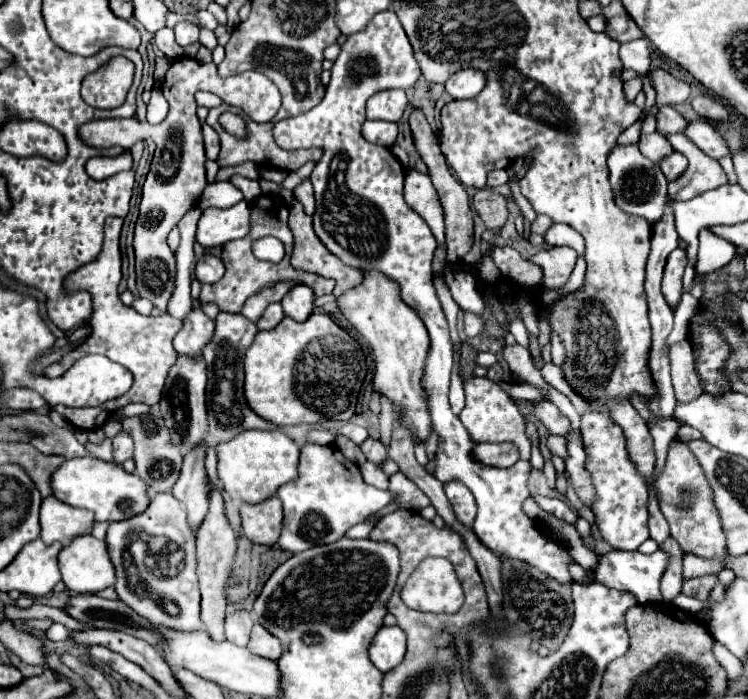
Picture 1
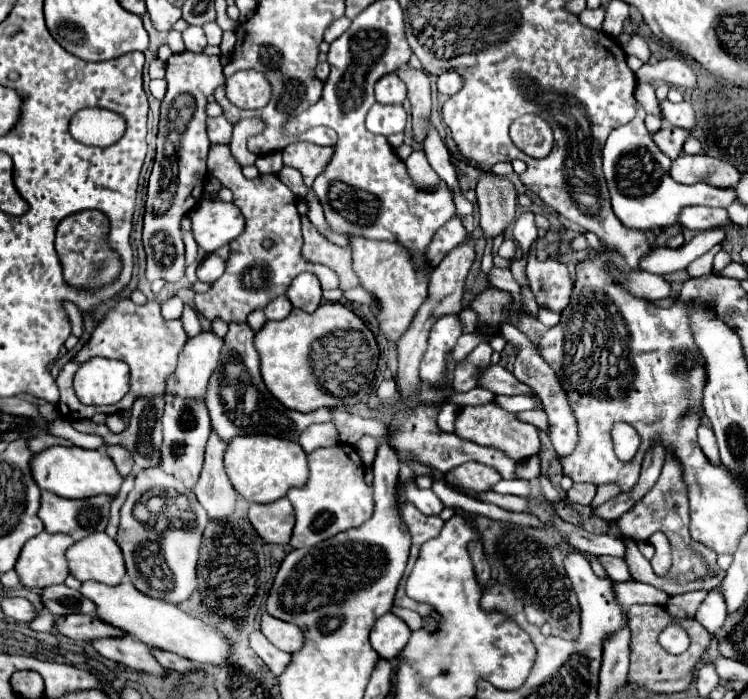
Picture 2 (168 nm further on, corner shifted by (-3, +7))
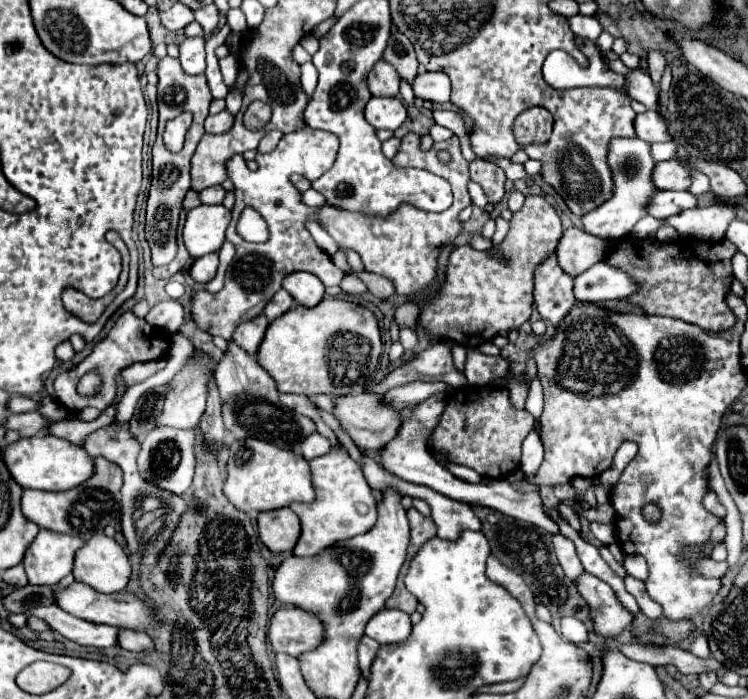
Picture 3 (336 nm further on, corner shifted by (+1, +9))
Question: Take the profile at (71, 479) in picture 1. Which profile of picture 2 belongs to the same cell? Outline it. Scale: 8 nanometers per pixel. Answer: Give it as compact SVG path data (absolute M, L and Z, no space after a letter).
M50 447L38 455L34 455L32 475L40 489L56 493L66 499L88 499L96 495L116 497L124 483L122 475L118 473L114 461L108 457L104 449L82 449L82 447Z

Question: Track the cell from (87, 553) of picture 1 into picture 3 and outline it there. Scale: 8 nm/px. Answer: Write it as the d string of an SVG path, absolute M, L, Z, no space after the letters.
M100 533L76 551L72 573L76 581L86 583L100 593L116 593L126 589L132 569L122 545Z

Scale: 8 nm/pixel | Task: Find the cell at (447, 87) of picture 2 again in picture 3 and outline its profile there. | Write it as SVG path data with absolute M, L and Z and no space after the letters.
M422 73L416 75L412 83L414 95L420 99L430 99L434 103L450 101L450 79L446 73Z

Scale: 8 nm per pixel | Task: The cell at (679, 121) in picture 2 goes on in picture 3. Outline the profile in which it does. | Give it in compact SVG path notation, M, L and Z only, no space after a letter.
M630 69L630 73L624 77L624 89L632 99L644 103L646 109L656 109L658 107L660 91L652 83L650 75L644 75L640 69Z

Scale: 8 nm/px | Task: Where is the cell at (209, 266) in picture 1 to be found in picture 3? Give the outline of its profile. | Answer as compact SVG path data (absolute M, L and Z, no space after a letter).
M210 253L200 259L194 259L188 273L196 283L208 283L214 279L216 271L218 271L218 253Z

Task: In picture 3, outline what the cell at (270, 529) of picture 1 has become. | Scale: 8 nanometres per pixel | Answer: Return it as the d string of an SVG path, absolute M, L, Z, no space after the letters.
M276 509L258 515L258 529L262 543L272 553L290 553L300 537L300 519L290 509Z

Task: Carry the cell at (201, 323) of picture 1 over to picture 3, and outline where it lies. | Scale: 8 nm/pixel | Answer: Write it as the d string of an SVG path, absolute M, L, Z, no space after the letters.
M204 353L204 363L188 359L184 369L170 381L170 391L154 427L194 429L198 425L206 409L206 383L212 367L214 361L208 353Z

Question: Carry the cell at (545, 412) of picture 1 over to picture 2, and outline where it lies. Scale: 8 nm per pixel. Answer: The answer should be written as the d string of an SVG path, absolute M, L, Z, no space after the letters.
M490 365L480 377L480 385L490 389L494 395L534 395L528 385L518 381L510 371L502 369L500 365Z

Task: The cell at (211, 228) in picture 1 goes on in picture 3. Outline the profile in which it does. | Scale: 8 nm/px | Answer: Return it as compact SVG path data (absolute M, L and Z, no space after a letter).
M198 205L184 223L184 245L190 257L216 253L224 243L224 233L230 223L230 211L224 205Z

